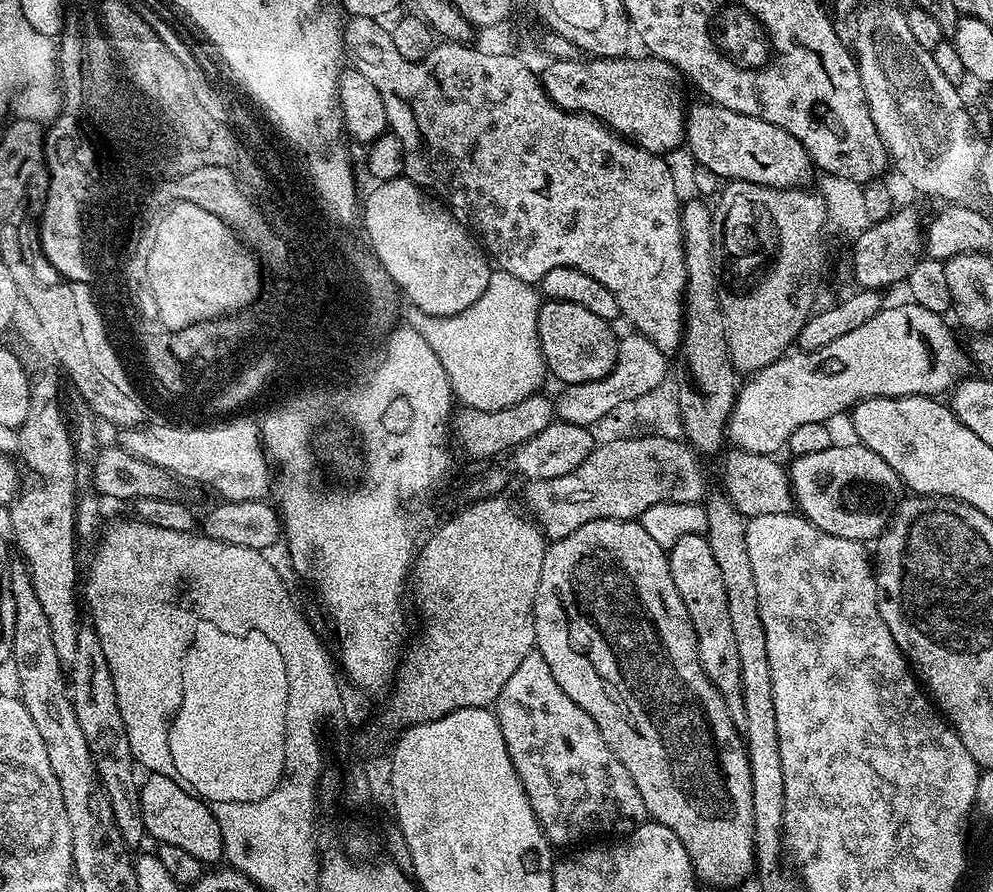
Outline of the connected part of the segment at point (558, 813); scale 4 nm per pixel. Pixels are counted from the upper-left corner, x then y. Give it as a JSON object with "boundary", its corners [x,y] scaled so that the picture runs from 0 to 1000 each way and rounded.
{"boundary":[[[537,729],[534,733],[530,733],[530,738],[526,738],[522,751],[518,751],[518,756],[514,756],[514,765],[510,765],[510,769],[506,769],[506,778],[502,778],[497,797],[502,814],[506,818],[506,827],[512,837],[514,854],[518,854],[518,863],[530,886],[530,895],[534,895],[534,904],[538,908],[538,913],[548,932],[548,938],[552,941],[553,946],[563,948],[563,946],[581,945],[580,947],[583,947],[588,944],[583,944],[583,942],[588,942],[591,937],[627,939],[654,918],[651,899],[647,899],[647,890],[642,890],[642,881],[638,881],[638,872],[634,872],[634,863],[630,863],[630,859],[626,859],[626,854],[622,854],[618,841],[614,841],[610,827],[606,827],[598,805],[594,805],[594,800],[590,800],[590,796],[586,796],[586,791],[582,791],[582,787],[578,787],[578,783],[574,783],[566,774],[566,769],[562,769],[562,765],[558,765],[558,756],[554,756],[554,747],[550,747],[550,738],[546,738],[544,731]]]}

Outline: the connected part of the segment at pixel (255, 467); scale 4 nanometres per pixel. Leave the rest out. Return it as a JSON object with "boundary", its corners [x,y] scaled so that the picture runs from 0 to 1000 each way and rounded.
{"boundary":[[[234,471],[231,475],[218,473],[215,480],[209,478],[187,478],[189,480],[176,480],[173,475],[152,475],[146,474],[144,478],[131,480],[120,485],[120,501],[126,502],[131,509],[167,527],[178,539],[190,538],[193,543],[206,543],[209,547],[215,547],[222,555],[223,562],[235,561],[244,563],[245,561],[264,561],[271,553],[276,543],[276,529],[272,524],[271,512],[266,506],[265,497],[262,492],[262,480],[259,472],[254,471]]]}

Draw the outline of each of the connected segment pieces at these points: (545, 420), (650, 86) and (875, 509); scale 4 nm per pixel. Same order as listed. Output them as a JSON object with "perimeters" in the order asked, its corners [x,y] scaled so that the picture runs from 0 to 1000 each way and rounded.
{"perimeters":[[[[548,442],[532,444],[518,455],[510,455],[506,460],[481,460],[464,456],[456,465],[453,484],[459,493],[475,511],[499,511],[503,507],[515,508],[534,491],[546,487],[550,478],[558,473],[558,453]]],[[[627,62],[556,67],[543,82],[544,94],[556,115],[571,126],[589,126],[607,135],[620,151],[644,161],[652,170],[674,173],[690,160],[691,115],[681,75],[662,65],[632,66]]],[[[842,496],[837,502],[824,504],[824,509],[801,512],[794,525],[794,537],[798,539],[798,555],[805,577],[815,583],[821,592],[844,603],[878,608],[894,591],[894,584],[898,582],[899,573],[907,559],[908,544],[904,530],[892,522],[892,518],[888,518],[880,504],[865,496],[857,497]]]]}

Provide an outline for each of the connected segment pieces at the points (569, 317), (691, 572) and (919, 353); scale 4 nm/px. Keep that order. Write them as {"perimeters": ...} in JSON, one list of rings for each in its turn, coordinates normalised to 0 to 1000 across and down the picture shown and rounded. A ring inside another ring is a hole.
{"perimeters":[[[[549,335],[542,352],[542,379],[549,414],[555,420],[557,417],[565,432],[605,426],[614,419],[620,405],[622,377],[616,373],[616,368],[613,360],[586,343],[578,343],[578,339]]],[[[691,599],[691,603],[683,603],[683,608],[672,615],[672,621],[679,657],[683,657],[687,679],[691,679],[691,688],[695,688],[695,697],[699,702],[707,751],[727,778],[733,797],[748,799],[747,747],[743,747],[743,723],[739,720],[739,706],[735,702],[735,684],[731,684],[727,642],[723,640],[723,630],[719,630],[719,621],[715,621],[712,600]]],[[[917,339],[902,341],[899,345],[890,343],[884,352],[880,352],[880,357],[876,357],[876,361],[868,361],[868,365],[856,370],[856,374],[848,374],[848,379],[840,379],[840,383],[832,383],[832,388],[824,392],[802,392],[791,397],[775,410],[756,418],[750,425],[753,427],[744,432],[741,454],[737,456],[737,466],[733,470],[732,492],[748,507],[775,511],[793,499],[796,487],[800,487],[804,478],[809,478],[811,473],[838,473],[845,462],[853,463],[876,444],[950,445],[951,438],[954,441],[961,436],[977,417],[976,396],[967,391],[962,374],[955,369],[951,358],[948,351]]]]}

